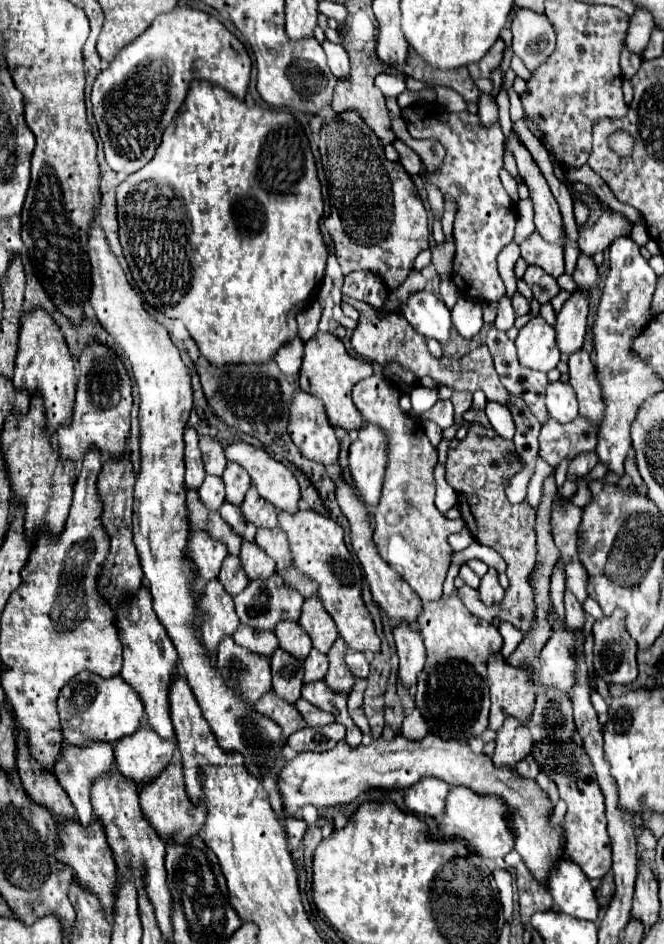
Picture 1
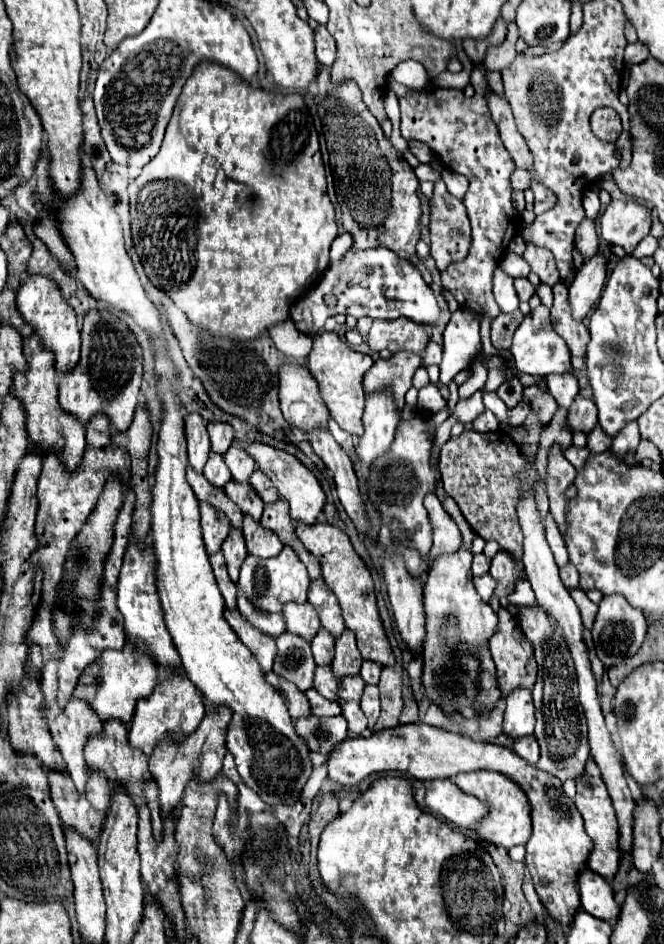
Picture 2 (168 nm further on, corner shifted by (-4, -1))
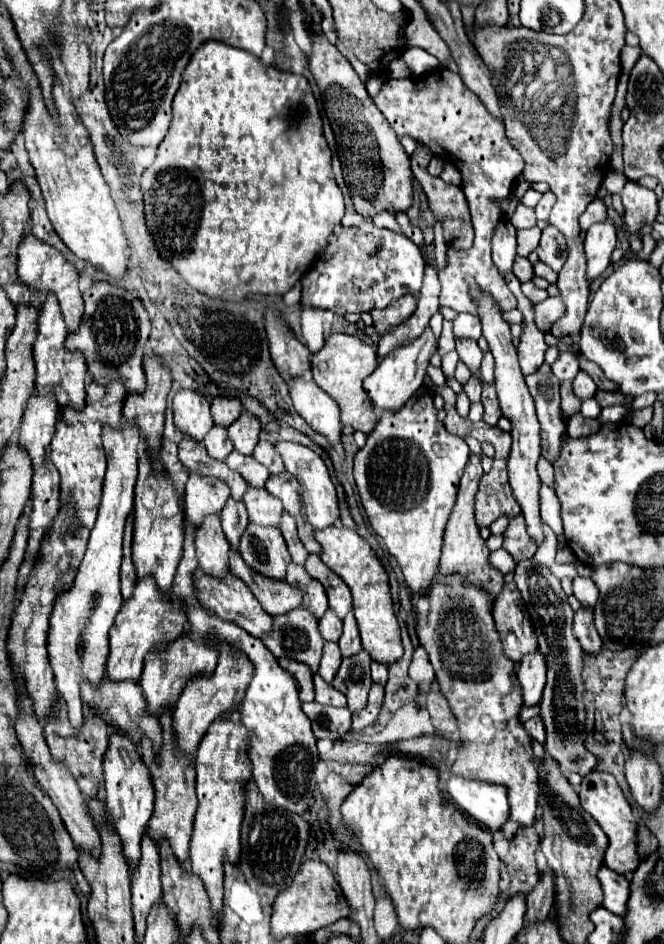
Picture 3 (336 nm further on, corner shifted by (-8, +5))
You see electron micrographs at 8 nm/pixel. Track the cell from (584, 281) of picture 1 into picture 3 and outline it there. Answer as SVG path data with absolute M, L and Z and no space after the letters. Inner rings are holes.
M595 199L589 203L589 207L585 209L585 213L581 215L579 219L579 225L581 225L581 231L587 231L591 225L595 223L603 223L607 219L607 211L605 211L605 205L601 199Z

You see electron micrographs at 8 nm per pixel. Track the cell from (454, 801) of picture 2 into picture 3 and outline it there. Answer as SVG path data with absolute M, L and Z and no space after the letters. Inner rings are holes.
M451 777L447 781L447 795L459 809L463 809L491 831L501 829L509 817L507 791L503 787Z

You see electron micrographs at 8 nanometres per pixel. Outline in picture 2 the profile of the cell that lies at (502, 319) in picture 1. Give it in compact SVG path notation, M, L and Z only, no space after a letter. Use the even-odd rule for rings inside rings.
M497 267L493 273L493 297L499 303L503 313L513 313L519 307L513 279L501 267Z

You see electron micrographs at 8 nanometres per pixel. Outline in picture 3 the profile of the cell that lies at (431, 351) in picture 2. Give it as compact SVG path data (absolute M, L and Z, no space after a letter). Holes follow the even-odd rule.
M427 327L427 331L415 339L413 343L405 345L405 347L397 347L393 349L379 365L377 369L363 381L363 387L365 387L365 393L369 395L373 407L377 413L383 413L383 411L399 411L407 399L411 399L411 395L423 385L423 377L425 377L425 371L427 371L427 365L429 365L429 359L431 355L437 351L437 337L433 335L433 331Z

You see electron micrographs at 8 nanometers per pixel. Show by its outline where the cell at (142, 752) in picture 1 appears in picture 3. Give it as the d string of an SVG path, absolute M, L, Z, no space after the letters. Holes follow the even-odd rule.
M179 637L175 643L167 645L167 649L155 649L151 651L151 655L147 655L147 663L141 675L141 689L143 689L143 697L147 701L147 713L155 719L161 717L163 711L173 709L173 705L177 703L179 695L183 693L183 687L187 685L189 679L193 679L195 675L211 675L217 667L217 657L219 653L207 645L201 643L193 643L189 637Z

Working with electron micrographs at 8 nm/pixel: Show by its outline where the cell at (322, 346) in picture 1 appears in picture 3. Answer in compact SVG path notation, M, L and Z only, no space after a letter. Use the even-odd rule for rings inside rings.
M331 333L323 345L323 349L319 353L313 355L311 359L313 363L313 379L315 383L337 401L339 409L341 409L341 423L345 427L351 427L355 431L363 431L363 433L371 433L377 425L377 415L373 411L373 405L369 401L369 397L363 391L363 379L367 375L371 375L371 371L375 371L377 367L377 353L375 349L351 335L343 335L343 333Z

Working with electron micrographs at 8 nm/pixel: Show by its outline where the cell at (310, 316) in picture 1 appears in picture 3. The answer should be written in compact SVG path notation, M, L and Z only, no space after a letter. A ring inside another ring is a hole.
M365 219L359 227L345 229L337 241L331 241L303 275L301 307L325 309L337 315L365 313L383 309L403 295L419 295L425 275L425 259L421 249L405 235L375 227Z

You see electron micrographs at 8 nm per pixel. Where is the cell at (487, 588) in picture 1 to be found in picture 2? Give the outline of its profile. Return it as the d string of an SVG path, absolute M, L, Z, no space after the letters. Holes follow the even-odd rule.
M499 549L491 561L491 575L497 579L497 597L507 597L513 593L517 579L523 575L523 561L513 557L509 551Z

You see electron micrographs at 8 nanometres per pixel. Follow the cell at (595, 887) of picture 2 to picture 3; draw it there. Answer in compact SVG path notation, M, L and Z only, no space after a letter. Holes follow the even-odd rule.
M601 867L597 877L603 887L603 907L615 915L625 915L629 899L629 881L623 875L611 871L609 867Z

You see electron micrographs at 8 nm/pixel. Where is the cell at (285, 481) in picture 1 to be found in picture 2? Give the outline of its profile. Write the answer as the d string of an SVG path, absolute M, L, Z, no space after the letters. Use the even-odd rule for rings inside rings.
M251 443L247 447L247 453L253 455L253 459L257 461L259 469L263 469L263 473L267 477L271 477L273 485L277 487L279 495L285 497L289 501L289 507L291 507L291 517L295 521L301 521L305 525L313 525L319 515L323 513L323 507L325 507L325 493L323 493L323 487L321 483L317 481L315 473L311 469L307 469L295 455L287 453L287 451L281 451L281 449L275 449L271 445L265 445L265 443Z

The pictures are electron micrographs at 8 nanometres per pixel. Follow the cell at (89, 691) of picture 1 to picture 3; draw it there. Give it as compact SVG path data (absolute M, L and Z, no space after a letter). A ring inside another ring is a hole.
M151 579L137 581L135 591L129 601L123 603L119 615L115 617L115 623L109 631L109 657L107 657L107 679L121 683L121 681L139 681L143 673L145 655L153 647L165 647L167 643L173 643L185 633L187 619L181 609L173 609L171 601L167 597L159 595L155 589L155 583Z

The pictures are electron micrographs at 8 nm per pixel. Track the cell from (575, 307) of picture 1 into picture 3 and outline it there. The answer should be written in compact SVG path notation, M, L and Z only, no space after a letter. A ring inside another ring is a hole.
M611 221L597 223L587 231L585 255L587 255L587 281L593 283L611 265L611 253L617 243L617 233Z

